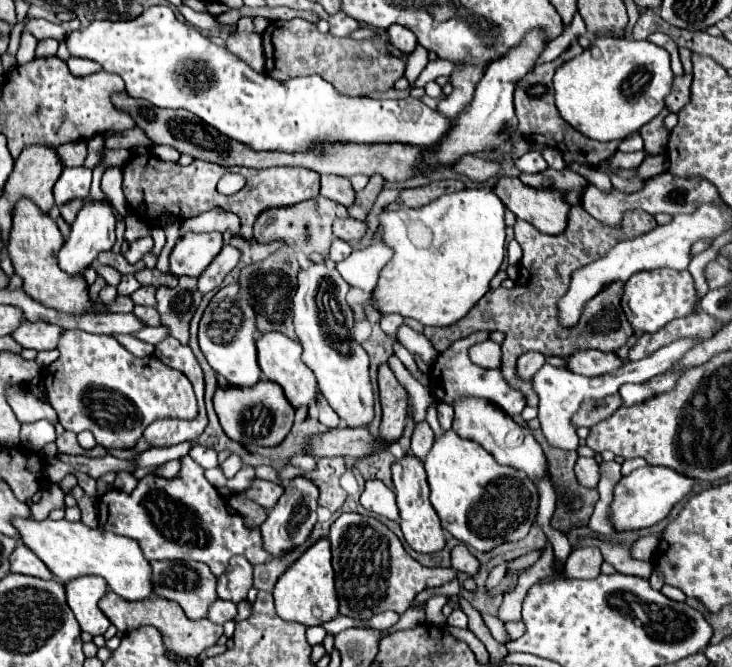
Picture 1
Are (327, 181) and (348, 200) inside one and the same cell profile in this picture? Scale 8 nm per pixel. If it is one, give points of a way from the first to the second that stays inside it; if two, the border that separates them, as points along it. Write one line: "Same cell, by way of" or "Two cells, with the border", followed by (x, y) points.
Same cell, by way of (333, 189)

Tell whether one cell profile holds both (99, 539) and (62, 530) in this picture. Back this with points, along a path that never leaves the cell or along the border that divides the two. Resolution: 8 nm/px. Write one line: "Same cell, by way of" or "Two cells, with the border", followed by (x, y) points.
Same cell, by way of (87, 540)

